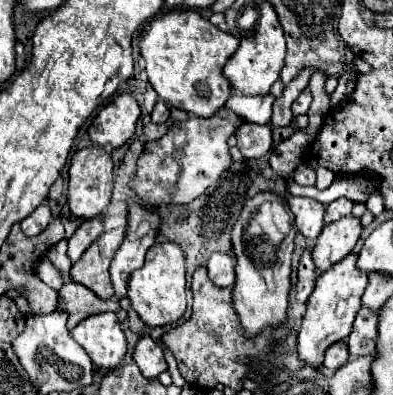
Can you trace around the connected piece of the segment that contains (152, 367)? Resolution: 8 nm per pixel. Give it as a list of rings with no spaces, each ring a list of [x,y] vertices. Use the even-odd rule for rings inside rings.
[[[143,336],[137,342],[133,360],[145,378],[157,378],[161,372],[167,370],[167,360],[163,356],[163,350],[151,336]]]

